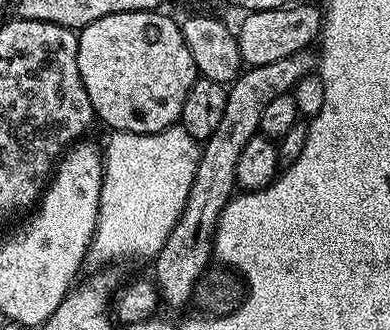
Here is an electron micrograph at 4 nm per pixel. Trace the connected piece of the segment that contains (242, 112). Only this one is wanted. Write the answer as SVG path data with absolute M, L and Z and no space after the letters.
M310 48L288 58L279 58L277 62L268 62L268 66L247 67L226 89L228 102L224 106L224 115L216 134L212 134L201 145L202 157L198 163L196 178L188 196L188 202L168 242L164 244L152 261L154 273L152 279L158 285L158 294L163 305L170 308L182 308L195 295L203 279L205 270L212 264L214 248L214 230L224 206L235 195L238 179L238 163L244 154L244 146L260 132L260 118L264 118L264 106L272 98L287 95L298 83L301 76L311 75L316 68L316 56Z

